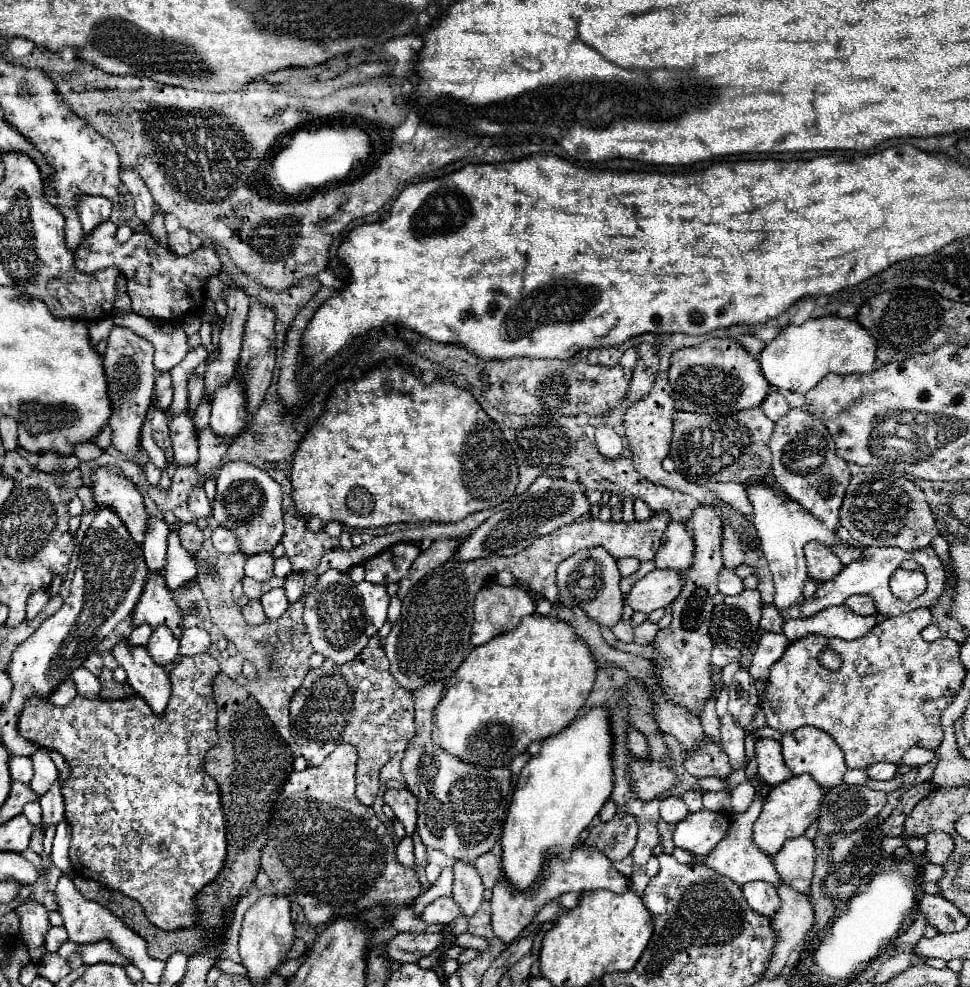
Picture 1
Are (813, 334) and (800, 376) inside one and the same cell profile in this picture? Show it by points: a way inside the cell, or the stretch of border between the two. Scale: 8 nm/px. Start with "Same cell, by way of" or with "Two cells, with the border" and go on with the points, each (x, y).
Same cell, by way of (802, 355)

